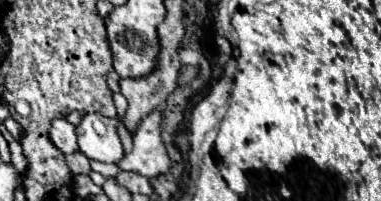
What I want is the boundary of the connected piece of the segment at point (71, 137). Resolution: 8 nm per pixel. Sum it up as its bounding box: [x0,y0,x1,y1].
[49,118,79,154]

